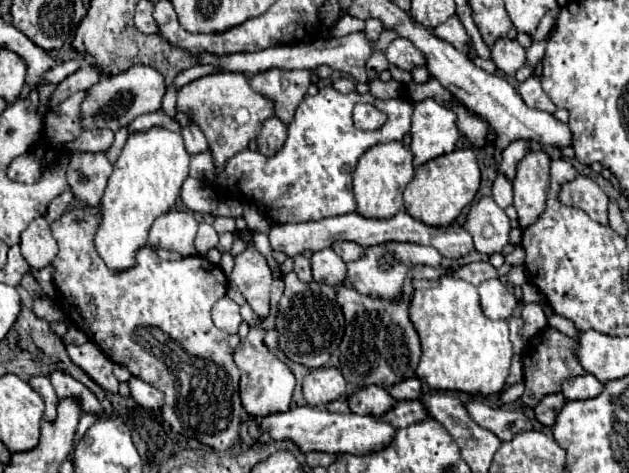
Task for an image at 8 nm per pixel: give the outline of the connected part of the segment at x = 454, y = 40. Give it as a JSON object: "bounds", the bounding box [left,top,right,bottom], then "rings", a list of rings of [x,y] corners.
{"bounds":[432,17,468,53],"rings":[[[450,17],[446,23],[434,27],[432,33],[438,39],[442,39],[442,41],[454,45],[456,49],[462,49],[464,53],[468,53],[468,33],[466,33],[466,29],[458,17]]]}

